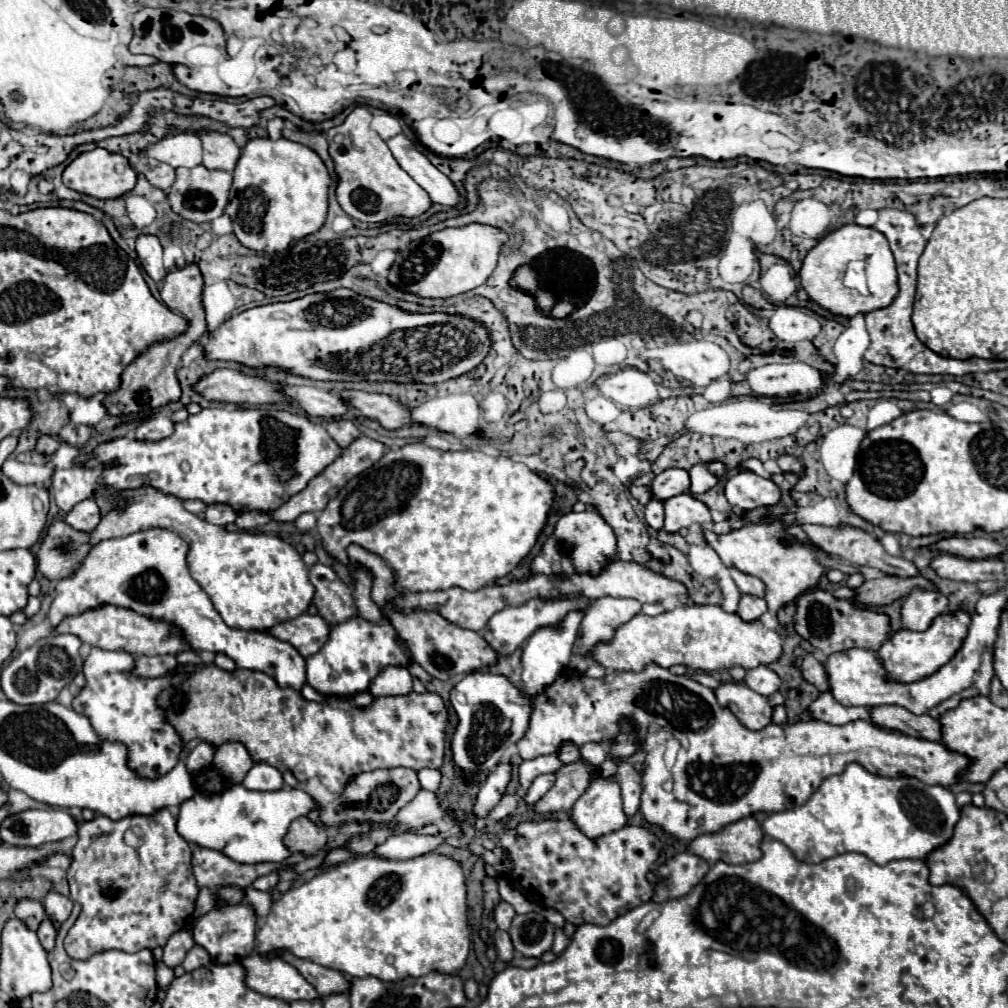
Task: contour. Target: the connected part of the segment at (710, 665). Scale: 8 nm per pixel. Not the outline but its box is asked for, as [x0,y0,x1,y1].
[594,604,782,672]

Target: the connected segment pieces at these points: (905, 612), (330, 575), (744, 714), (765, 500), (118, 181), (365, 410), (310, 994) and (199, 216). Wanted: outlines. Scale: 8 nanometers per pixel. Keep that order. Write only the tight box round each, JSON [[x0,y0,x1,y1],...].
[[902,590,948,630],[310,564,356,626],[716,682,772,730],[724,470,780,510],[62,148,138,200],[340,390,414,430],[242,952,320,1002],[168,166,232,222]]

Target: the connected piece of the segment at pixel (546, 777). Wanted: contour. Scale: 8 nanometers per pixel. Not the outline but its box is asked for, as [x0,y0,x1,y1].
[524,774,554,804]

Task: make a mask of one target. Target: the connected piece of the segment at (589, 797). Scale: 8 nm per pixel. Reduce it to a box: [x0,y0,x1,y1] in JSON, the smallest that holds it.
[570,776,628,838]

